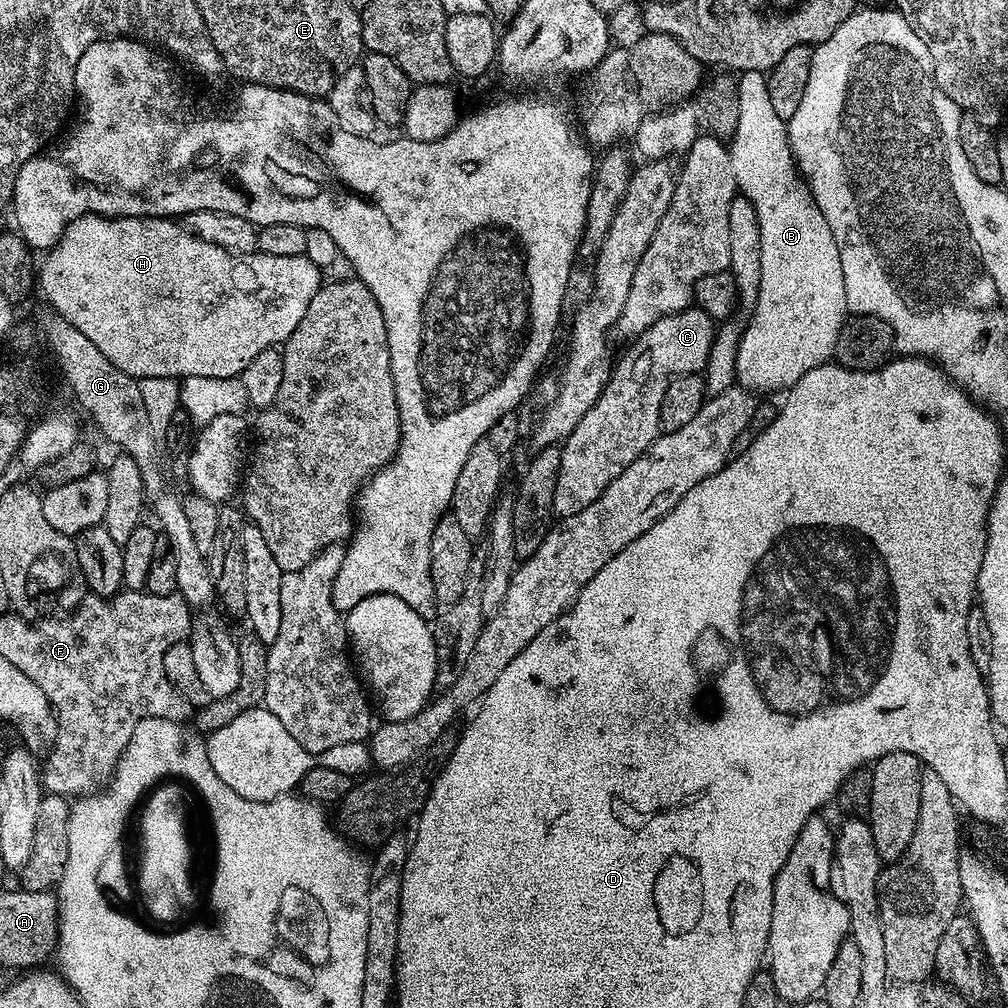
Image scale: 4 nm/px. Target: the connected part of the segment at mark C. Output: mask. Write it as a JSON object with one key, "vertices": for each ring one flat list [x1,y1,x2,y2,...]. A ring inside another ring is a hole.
{"vertices":[[689,306,680,312,658,318,654,326,650,326,629,343,632,345,629,346,628,353,617,364,615,361,598,402,594,402,594,406,590,406,590,410,582,414,582,422,574,426,560,448,562,462,558,470,558,486,554,486,554,513,557,517,573,516,578,514,578,510,586,510,586,506,597,500,602,490,606,490,606,486,610,486,610,482,614,482,614,478,618,478,618,474,626,470,626,466,634,463,656,441,662,432,662,398,666,398,670,382,676,376,695,376,704,372,711,347,714,346,717,327,717,321,705,314,703,307]]}

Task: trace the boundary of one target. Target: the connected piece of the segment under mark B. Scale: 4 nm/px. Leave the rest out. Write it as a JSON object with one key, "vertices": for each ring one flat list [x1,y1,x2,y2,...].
{"vertices":[[742,72,739,73,736,85,738,86,738,110,740,113,738,114,738,128,728,144,728,153,730,154,730,166,734,170,739,195,746,197,757,212,758,229,761,230,762,272,761,288,758,290,757,302,750,312,752,317,747,317,740,345,737,346,735,383,741,388,748,389,753,394,761,394,760,392,776,392,779,388,787,390,798,382,798,378,802,378,802,374,829,363,835,357,838,334,850,313,846,302,846,282,842,282,842,262,838,254,838,246,834,242,834,234,830,234,830,222,826,222,826,218,822,218,822,210,818,210,818,202,814,202,812,191,808,188,807,179,796,167,796,159,792,157,792,147,788,141,787,123,782,118,778,118,774,106,770,103,768,77,763,72]]}

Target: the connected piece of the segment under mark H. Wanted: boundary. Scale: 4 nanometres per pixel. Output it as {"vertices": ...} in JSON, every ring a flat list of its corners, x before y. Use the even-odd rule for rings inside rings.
{"vertices":[[83,216,66,226,59,242,47,249,45,256,48,257,44,265,38,268,38,288,56,307,53,308,55,315,65,316,74,327,82,330,82,334,86,334,86,338,90,338,90,342,94,342,94,346,98,346,98,350,102,350,102,354,106,354,106,358,110,358,110,362,114,362,114,366,118,366,118,370,135,376,137,381,142,378,183,378,192,375,222,379,239,377,258,354,267,348,283,345,290,334,294,334,298,322,302,322,302,314,306,314,306,306,310,306,314,294,318,294,322,287,322,270,308,256,275,256,259,250,234,254,222,246,206,242,201,236,192,235,175,219,166,216]]}

